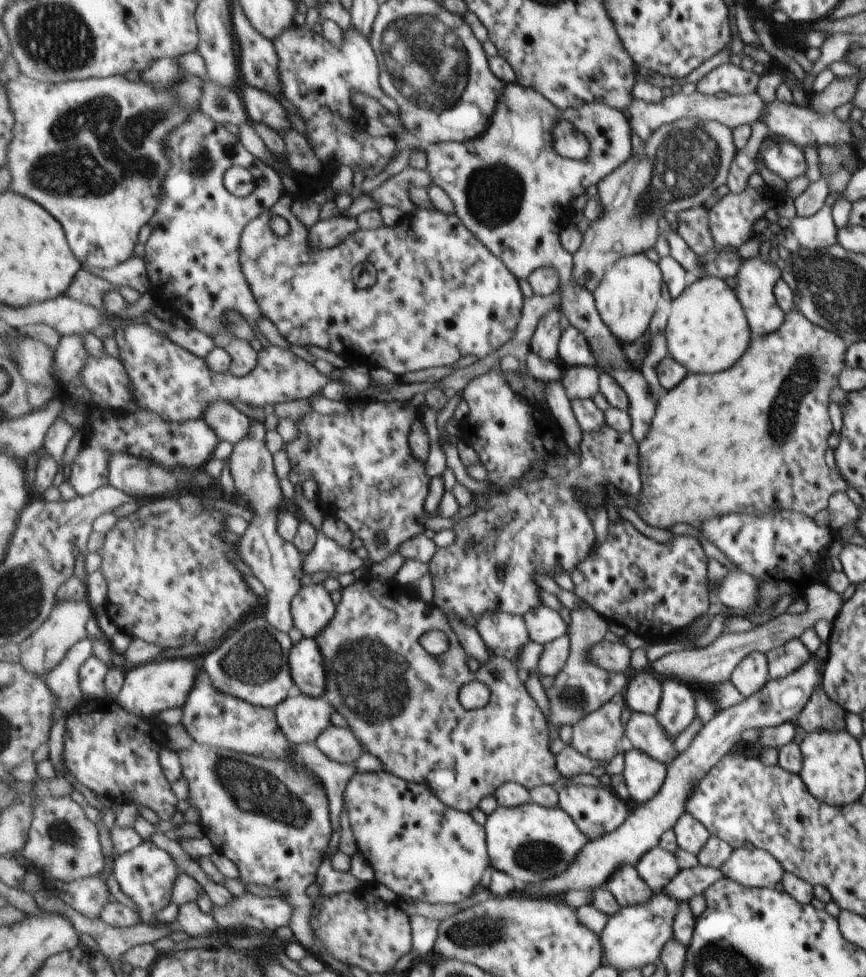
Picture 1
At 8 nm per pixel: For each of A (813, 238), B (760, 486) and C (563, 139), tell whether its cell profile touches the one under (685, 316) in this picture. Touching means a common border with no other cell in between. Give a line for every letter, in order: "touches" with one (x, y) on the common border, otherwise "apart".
A: apart
B: touches (715, 372)
C: apart

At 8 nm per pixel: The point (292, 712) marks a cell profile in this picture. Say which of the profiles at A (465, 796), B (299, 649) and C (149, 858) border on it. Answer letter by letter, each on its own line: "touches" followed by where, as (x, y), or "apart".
A: touches (329, 703)
B: touches (309, 695)
C: apart

